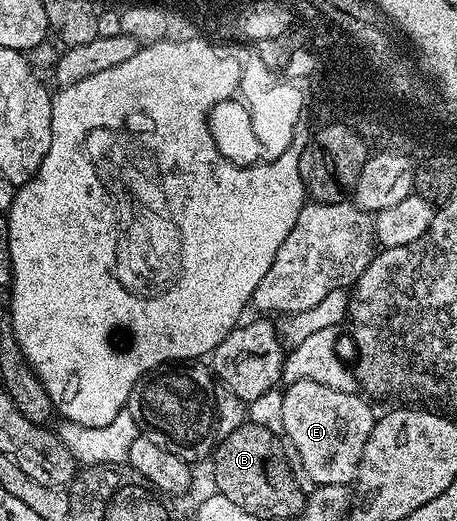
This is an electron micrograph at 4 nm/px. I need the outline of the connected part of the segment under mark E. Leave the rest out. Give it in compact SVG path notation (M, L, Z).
M313 379L292 381L286 388L283 402L279 405L279 417L283 420L281 433L287 441L291 440L291 445L311 480L310 484L350 486L359 474L361 455L365 451L365 443L369 443L369 435L377 420L377 413L371 410L372 402L364 399L358 392L333 391L333 387L325 387L325 383L313 383Z

